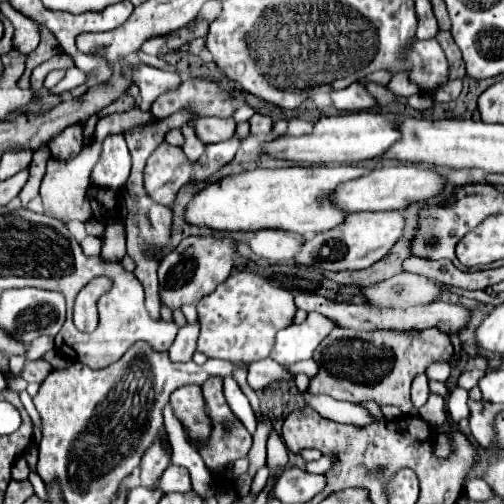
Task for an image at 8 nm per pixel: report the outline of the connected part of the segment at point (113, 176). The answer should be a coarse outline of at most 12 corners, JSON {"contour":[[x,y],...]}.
{"contour":[[123,134],[103,140],[91,184],[119,190],[131,170]]}

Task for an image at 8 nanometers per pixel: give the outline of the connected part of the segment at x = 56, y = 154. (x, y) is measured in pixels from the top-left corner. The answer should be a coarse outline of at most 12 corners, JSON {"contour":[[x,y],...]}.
{"contour":[[80,124],[67,127],[48,142],[58,160],[77,156],[84,147]]}

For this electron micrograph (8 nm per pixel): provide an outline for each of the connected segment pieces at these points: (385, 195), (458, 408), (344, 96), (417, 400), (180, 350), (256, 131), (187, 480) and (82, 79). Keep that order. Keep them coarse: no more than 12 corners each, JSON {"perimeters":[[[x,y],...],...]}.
{"perimeters":[[[423,166],[371,170],[333,192],[347,212],[401,210],[443,196]],[[467,390],[449,392],[449,412],[455,422],[469,418]],[[363,82],[333,92],[337,110],[369,110],[377,100]],[[417,375],[411,386],[412,416],[429,397],[429,380]],[[199,324],[179,330],[169,348],[171,360],[189,362],[195,354]],[[255,114],[251,134],[265,138],[273,130],[273,120],[263,114]],[[171,464],[159,480],[163,492],[189,492],[191,476]],[[73,66],[63,80],[53,86],[51,94],[63,94],[89,84],[89,76]]]}

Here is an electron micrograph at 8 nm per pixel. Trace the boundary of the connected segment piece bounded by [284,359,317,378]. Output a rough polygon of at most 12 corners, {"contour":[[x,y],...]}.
{"contour":[[313,359],[303,360],[291,366],[284,366],[293,375],[317,374],[317,364]]}

